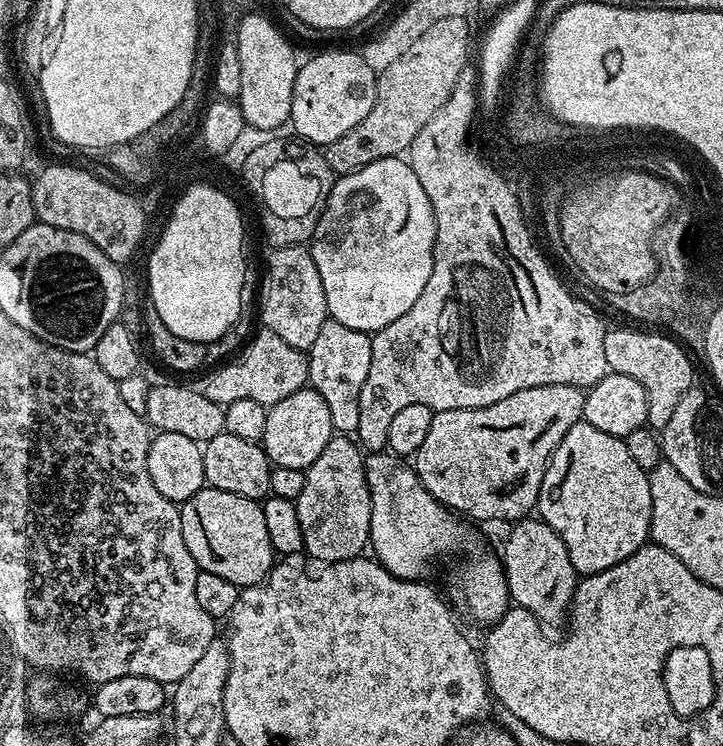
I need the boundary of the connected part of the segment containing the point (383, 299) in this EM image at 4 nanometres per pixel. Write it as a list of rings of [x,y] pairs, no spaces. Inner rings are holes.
[[[382,158],[339,177],[333,183],[310,241],[310,251],[322,278],[322,290],[326,290],[329,317],[342,322],[342,326],[350,326],[350,330],[369,334],[390,326],[394,318],[402,318],[402,314],[418,302],[418,294],[422,294],[426,278],[430,278],[435,241],[436,223],[430,198],[426,198],[426,190],[422,190],[422,182],[418,182],[418,174],[414,174],[407,159]]]

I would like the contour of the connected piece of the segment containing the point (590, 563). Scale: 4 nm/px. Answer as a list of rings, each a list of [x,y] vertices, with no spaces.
[[[583,418],[570,426],[570,430],[566,430],[566,438],[562,438],[562,442],[554,450],[542,478],[542,490],[536,508],[539,519],[549,524],[561,536],[566,550],[569,551],[570,562],[581,577],[610,570],[610,566],[618,566],[618,562],[630,558],[634,550],[650,540],[652,499],[648,472],[638,466],[637,460],[630,454],[621,437],[606,434],[590,426],[590,422]]]

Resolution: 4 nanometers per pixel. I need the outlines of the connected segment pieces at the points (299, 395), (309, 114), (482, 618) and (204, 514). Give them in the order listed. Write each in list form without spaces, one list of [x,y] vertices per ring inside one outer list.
[[[305,386],[290,394],[290,398],[282,398],[282,402],[268,408],[262,447],[273,465],[290,466],[290,470],[307,470],[314,458],[318,458],[318,454],[326,450],[333,435],[334,429],[326,401],[311,386]]]
[[[320,52],[301,63],[294,78],[294,98],[292,99],[292,119],[290,128],[301,141],[313,146],[333,144],[346,130],[354,130],[370,106],[374,106],[376,77],[378,73],[367,66],[361,53]]]
[[[385,450],[365,455],[364,469],[366,470],[366,482],[370,490],[370,548],[375,559],[379,560],[382,567],[392,576],[403,580],[420,580],[428,572],[428,563],[439,556],[456,556],[459,552],[465,552],[468,557],[456,576],[456,596],[464,603],[468,616],[477,620],[483,626],[497,624],[508,611],[510,599],[507,588],[507,576],[504,573],[504,565],[501,557],[495,552],[483,552],[476,536],[467,528],[469,525],[452,509],[445,504],[439,504],[432,495],[422,486],[415,467],[407,459],[392,455]]]
[[[205,486],[183,501],[179,510],[182,542],[186,542],[186,550],[190,550],[199,571],[218,574],[226,582],[234,582],[238,589],[263,584],[278,556],[272,550],[261,501]]]

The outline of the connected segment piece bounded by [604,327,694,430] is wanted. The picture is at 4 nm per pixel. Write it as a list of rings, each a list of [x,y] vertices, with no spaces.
[[[609,327],[604,333],[606,362],[611,371],[626,374],[626,378],[634,378],[641,384],[642,390],[646,390],[647,427],[663,430],[674,415],[678,402],[682,402],[682,394],[694,387],[692,360],[679,339],[660,330],[644,331],[648,332],[639,332],[636,328]]]

